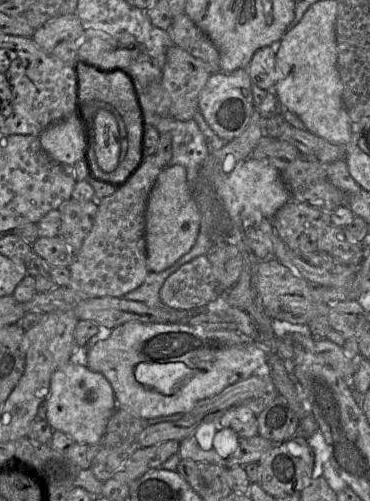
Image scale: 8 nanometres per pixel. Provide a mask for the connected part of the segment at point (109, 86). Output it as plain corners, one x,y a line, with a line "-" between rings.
80,66
78,68
78,100
79,105
90,105
89,119
93,123
94,115
100,108
110,109
119,115
129,128
128,148
119,168
111,173
100,171
98,176
115,182
125,182
133,175
135,168
144,157
144,114
141,99
136,83
126,70
101,70
93,66

